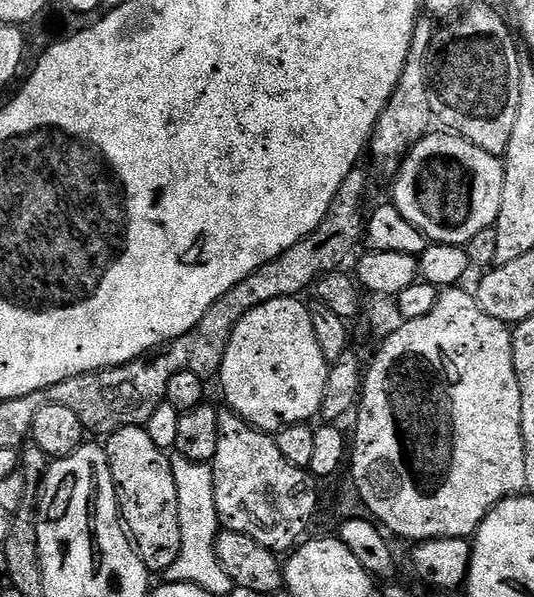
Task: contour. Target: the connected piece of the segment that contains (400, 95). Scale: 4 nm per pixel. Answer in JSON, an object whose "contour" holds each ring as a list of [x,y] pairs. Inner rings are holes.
{"contour":[[[428,16],[418,17],[415,32],[411,36],[411,48],[407,52],[407,60],[399,76],[399,84],[395,84],[395,92],[391,92],[391,100],[387,100],[373,129],[373,137],[369,139],[368,153],[373,153],[378,164],[390,172],[400,167],[405,155],[419,139],[430,133],[432,126],[429,125],[434,125],[435,122],[431,108],[434,95],[429,85],[429,55],[433,48],[434,33],[434,19]]]}

